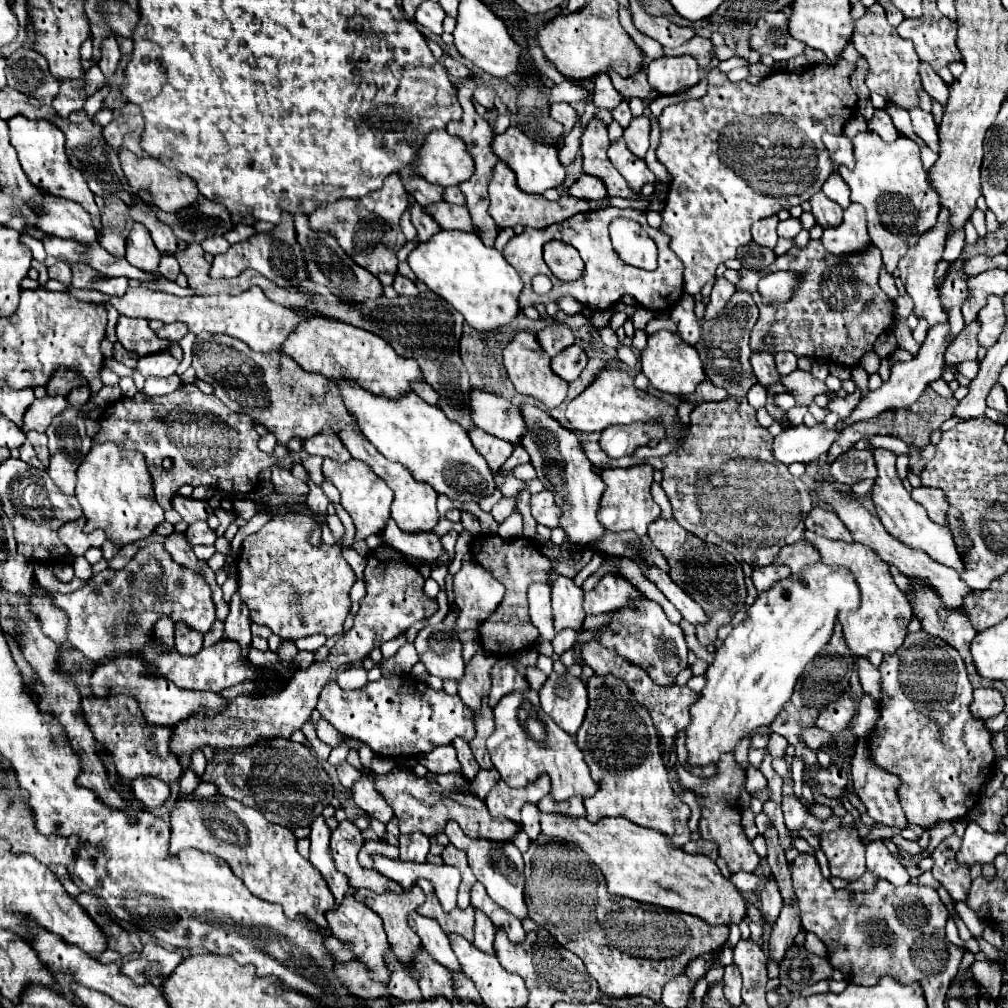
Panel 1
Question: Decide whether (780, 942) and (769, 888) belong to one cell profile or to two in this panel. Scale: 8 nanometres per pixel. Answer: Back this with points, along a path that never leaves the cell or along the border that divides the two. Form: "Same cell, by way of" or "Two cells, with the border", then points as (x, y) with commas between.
Two cells, with the border (769, 926), (777, 920), (777, 917), (779, 917), (781, 909), (783, 908), (784, 904)

